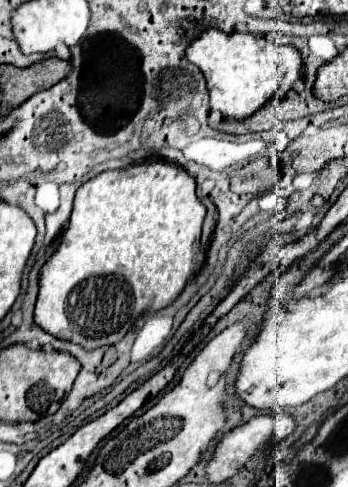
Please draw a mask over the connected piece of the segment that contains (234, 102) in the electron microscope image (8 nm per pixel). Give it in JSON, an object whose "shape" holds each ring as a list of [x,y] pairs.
{"shape":[[[217,28],[205,30],[185,50],[189,62],[201,68],[207,90],[211,96],[211,108],[219,110],[225,118],[249,118],[269,98],[285,96],[293,82],[299,80],[303,58],[297,48],[289,44],[265,44],[265,38],[239,32],[221,32]]]}

